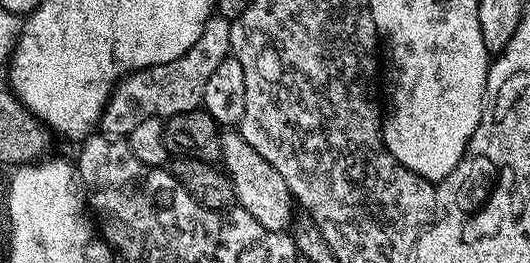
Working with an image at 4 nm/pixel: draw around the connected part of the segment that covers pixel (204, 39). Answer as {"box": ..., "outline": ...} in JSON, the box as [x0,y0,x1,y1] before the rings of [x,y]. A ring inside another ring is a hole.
{"box":[100,16,230,136],"outline":[[[220,16],[209,18],[199,36],[199,40],[195,40],[195,44],[191,44],[191,48],[187,48],[187,52],[183,52],[183,56],[179,56],[179,60],[171,60],[167,64],[159,64],[146,70],[134,70],[133,73],[126,74],[113,87],[113,93],[109,95],[109,102],[105,105],[105,110],[101,114],[100,129],[109,136],[128,136],[135,127],[143,124],[143,120],[148,118],[167,120],[176,114],[198,109],[203,103],[203,88],[207,88],[207,79],[214,74],[215,68],[219,68],[219,64],[223,64],[225,58],[230,57],[230,44],[230,19]]]}

